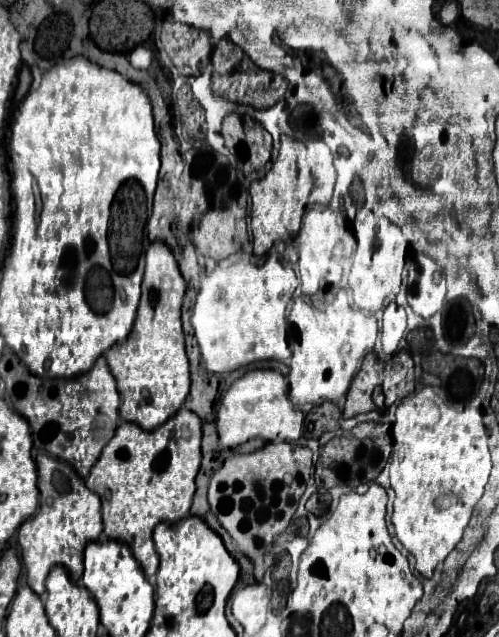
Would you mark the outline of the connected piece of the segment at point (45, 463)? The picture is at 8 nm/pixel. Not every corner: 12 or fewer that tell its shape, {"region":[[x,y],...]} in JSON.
{"region":[[40,453],[40,505],[20,525],[28,585],[54,565],[80,579],[102,535],[98,495],[70,463]]}

